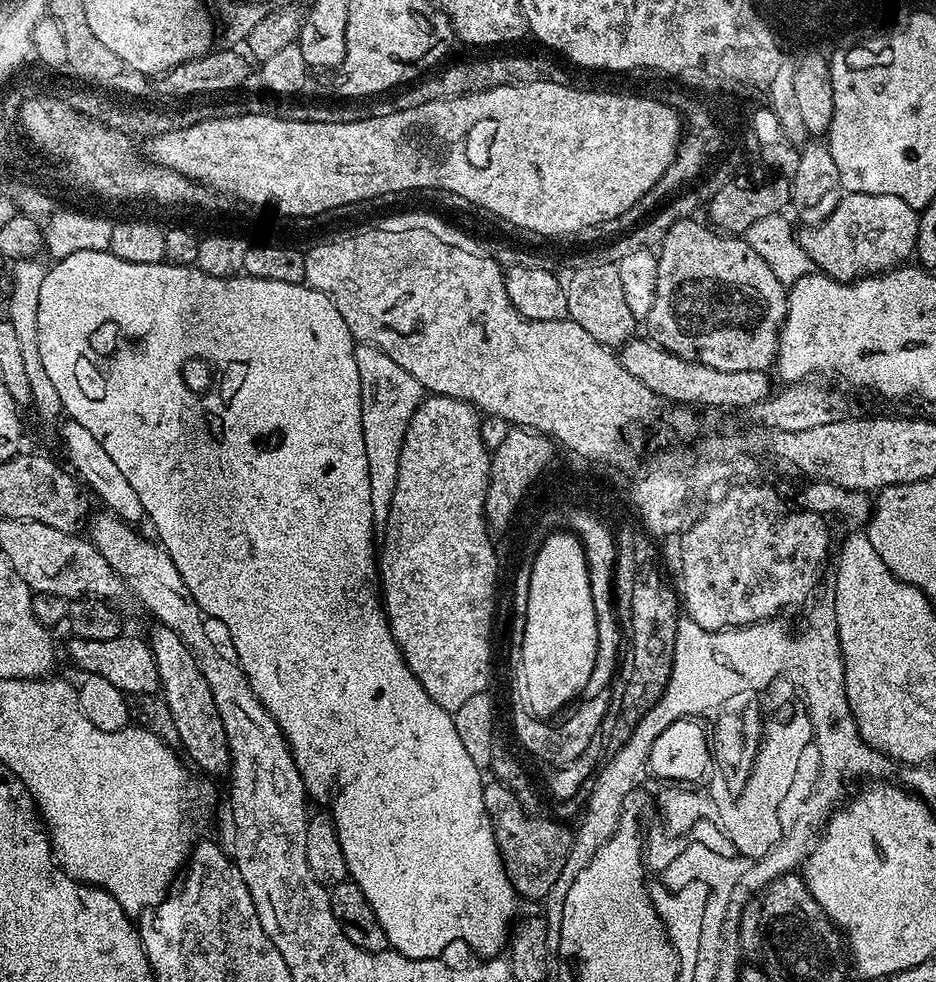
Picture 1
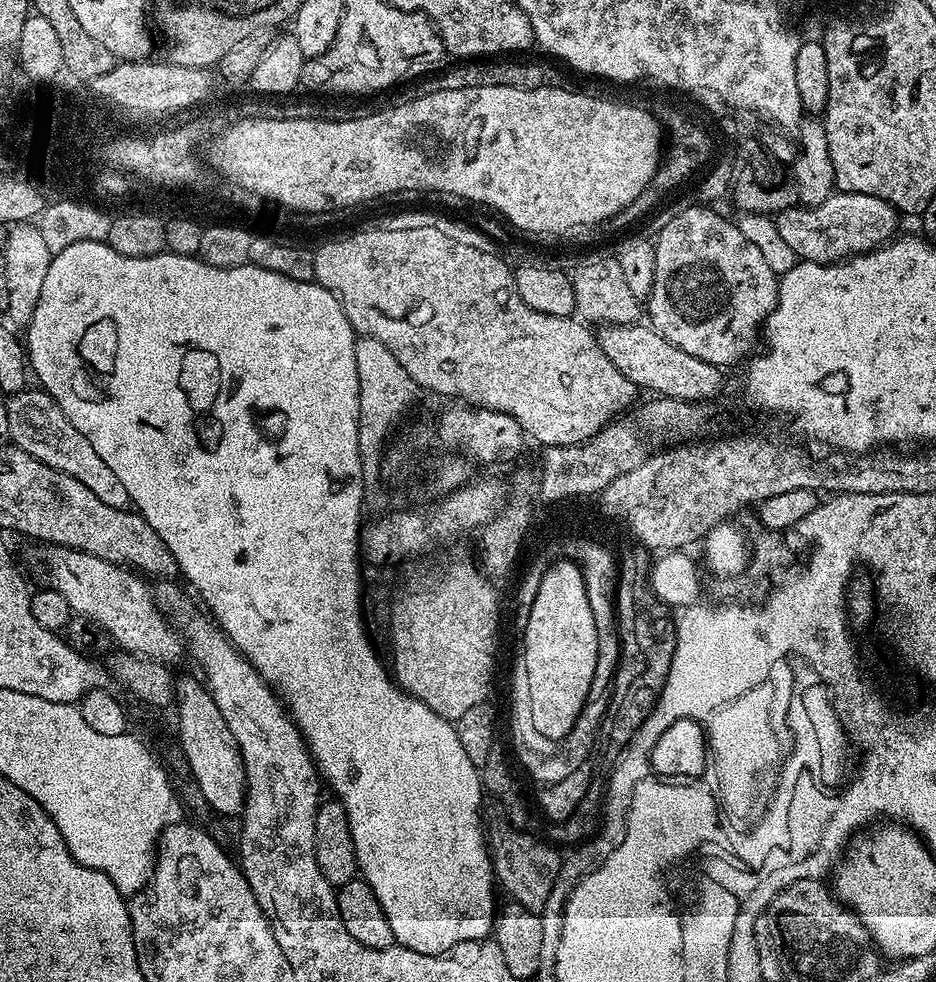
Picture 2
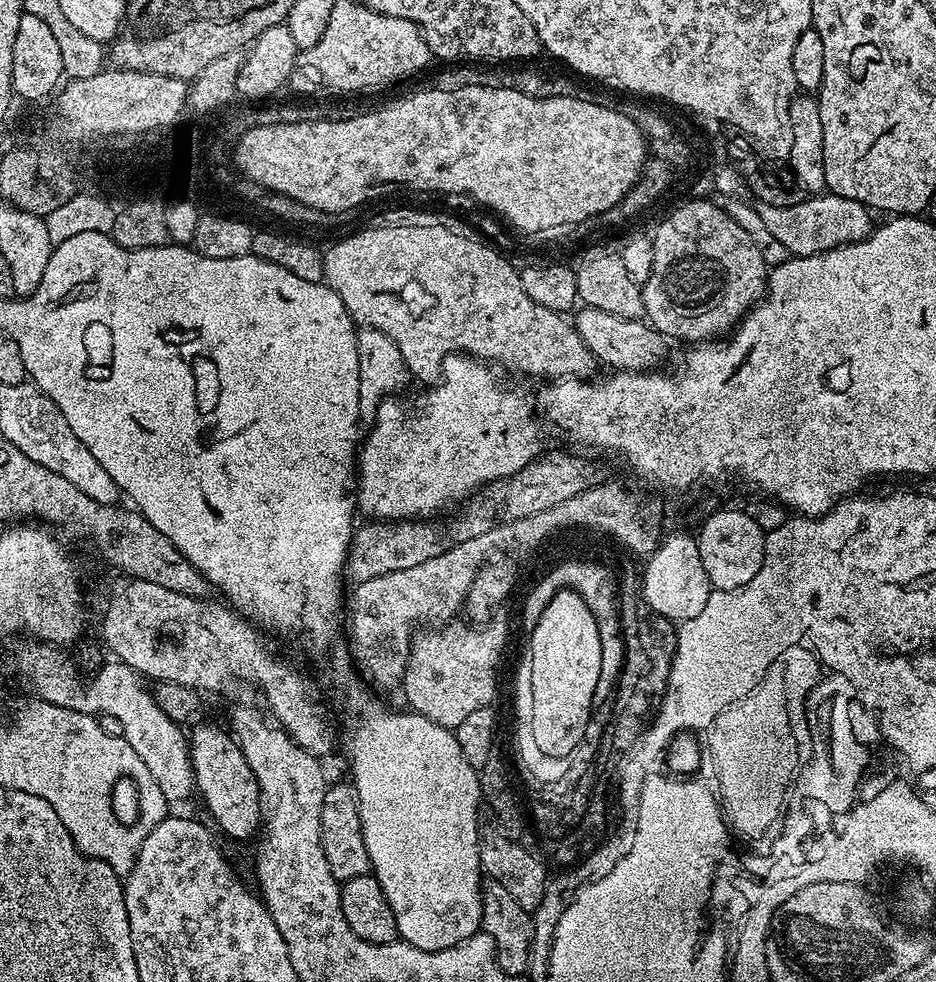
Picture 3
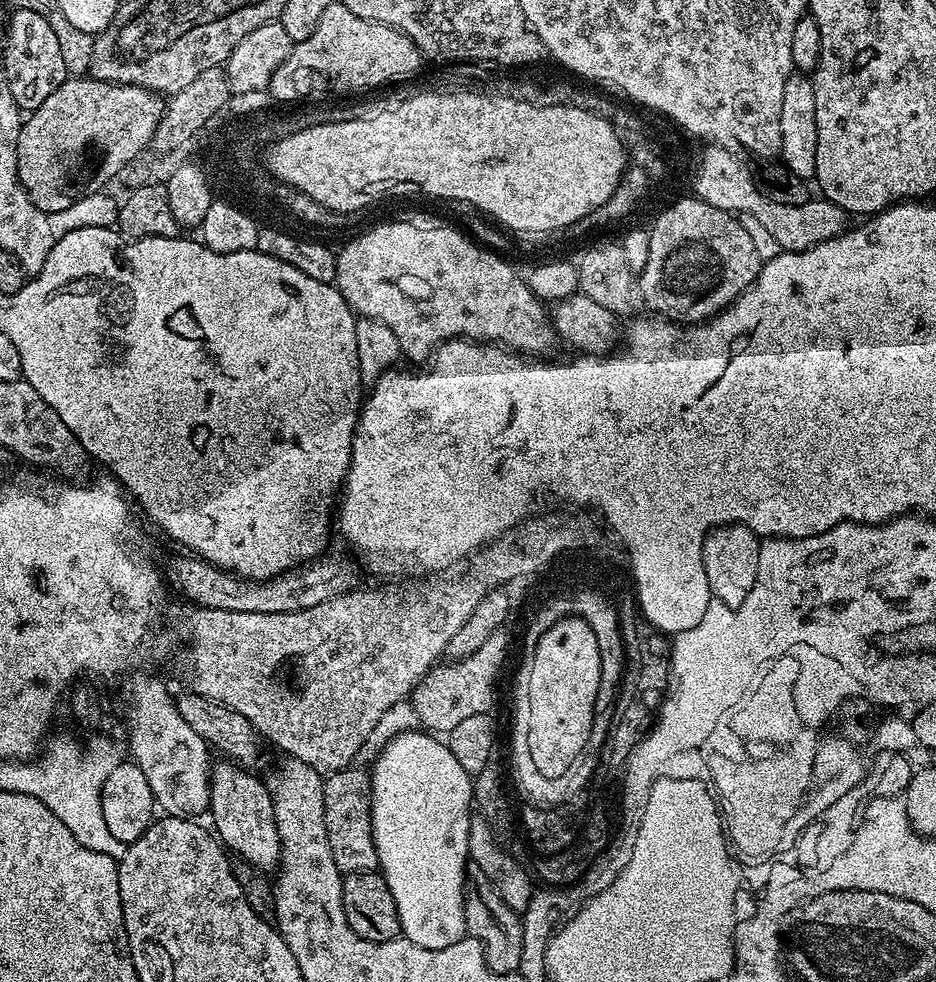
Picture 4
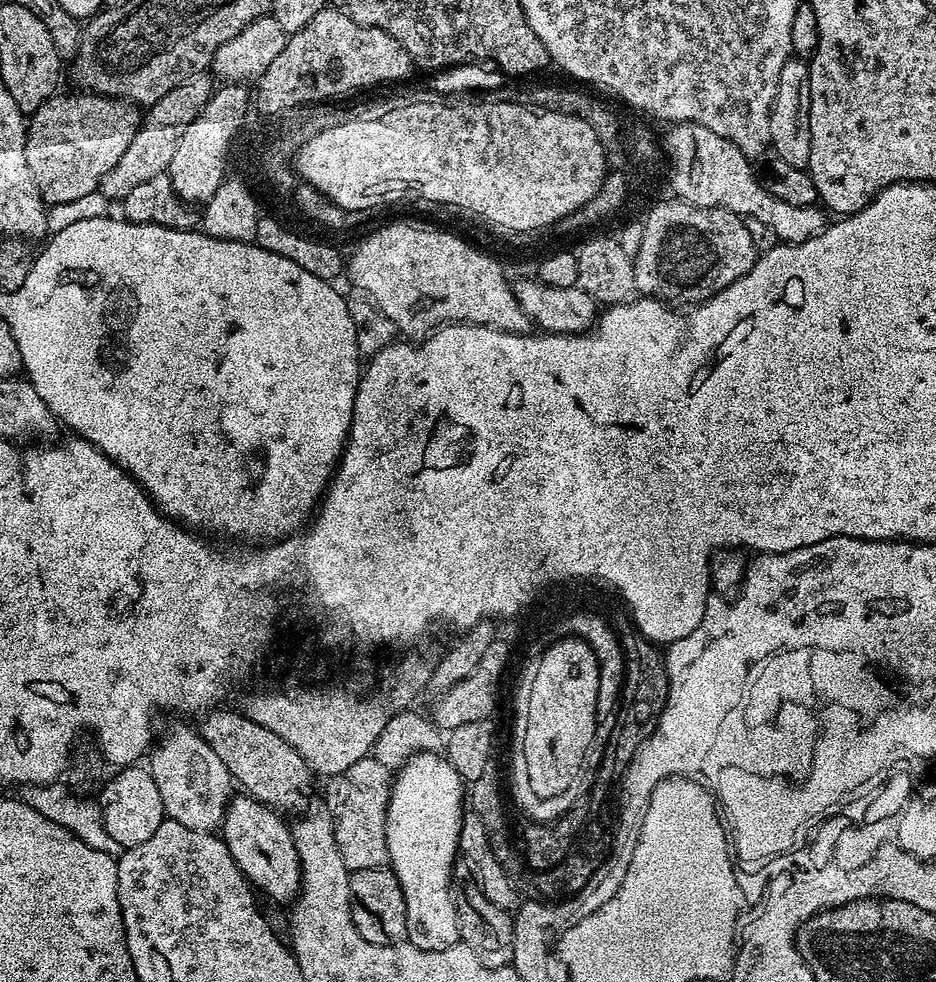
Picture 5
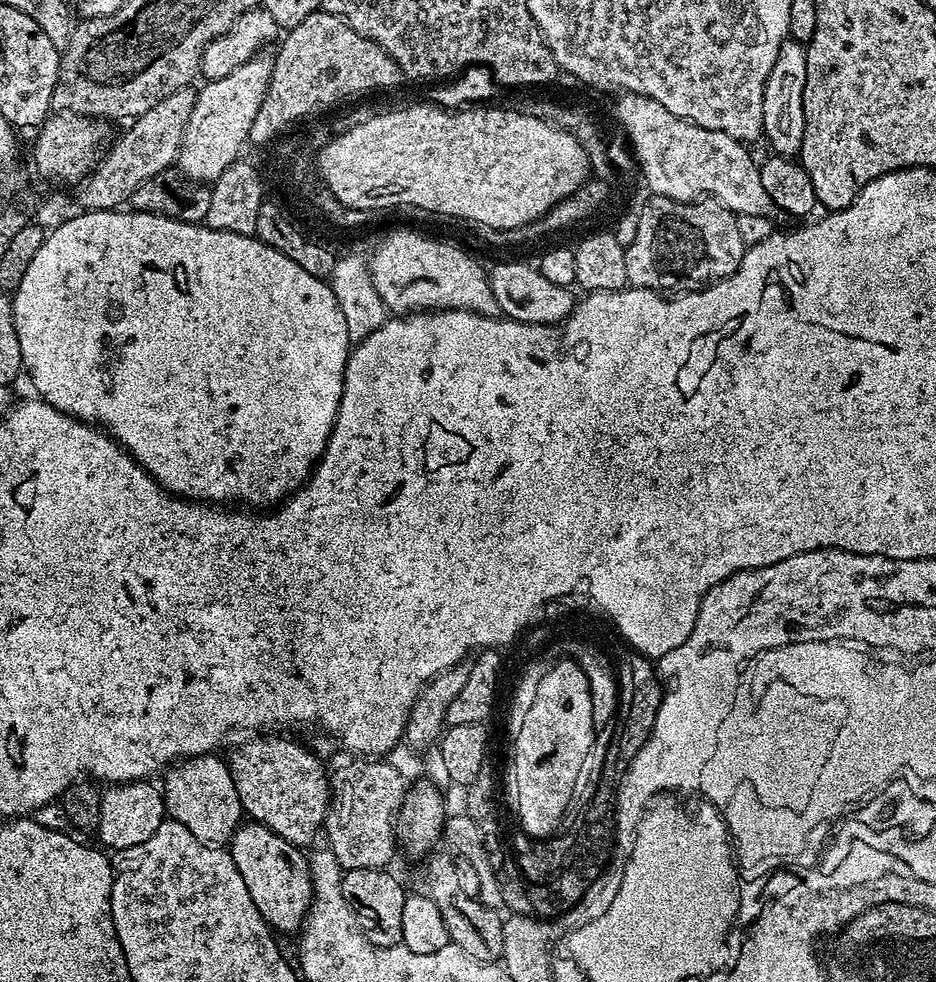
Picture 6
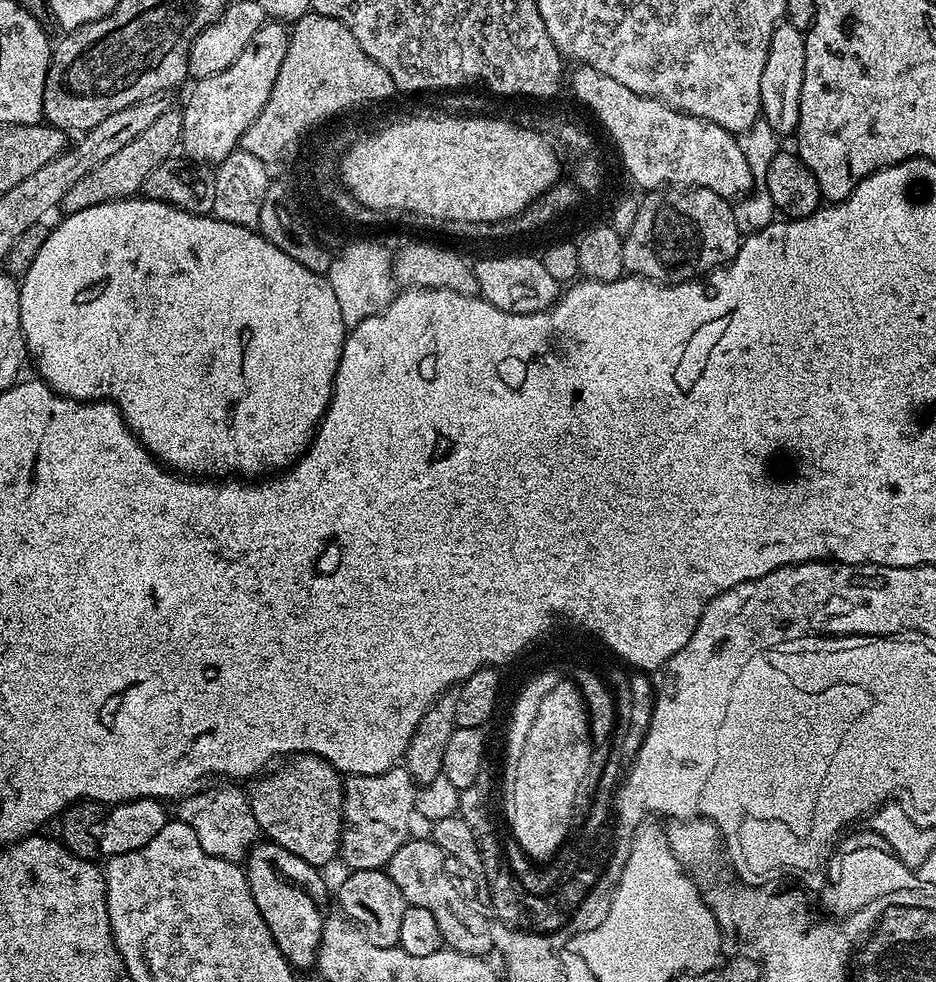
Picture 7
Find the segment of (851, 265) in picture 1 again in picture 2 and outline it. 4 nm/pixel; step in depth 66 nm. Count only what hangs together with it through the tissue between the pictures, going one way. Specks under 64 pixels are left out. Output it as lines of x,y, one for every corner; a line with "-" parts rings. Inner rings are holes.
839,190
816,208
793,206
775,217
778,234
782,234
797,258
809,264
839,264
863,252
873,252
897,235
896,219
896,209
882,198

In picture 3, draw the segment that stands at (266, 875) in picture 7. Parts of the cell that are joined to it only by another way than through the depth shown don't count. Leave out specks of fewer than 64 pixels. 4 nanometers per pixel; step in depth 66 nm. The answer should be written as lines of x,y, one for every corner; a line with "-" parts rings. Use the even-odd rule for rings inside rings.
197,723
190,732
189,750
196,779
195,791
198,796
200,792
209,814
230,839
251,841
261,825
260,791
254,770
250,770
250,762
246,762
236,737
227,727
202,723

